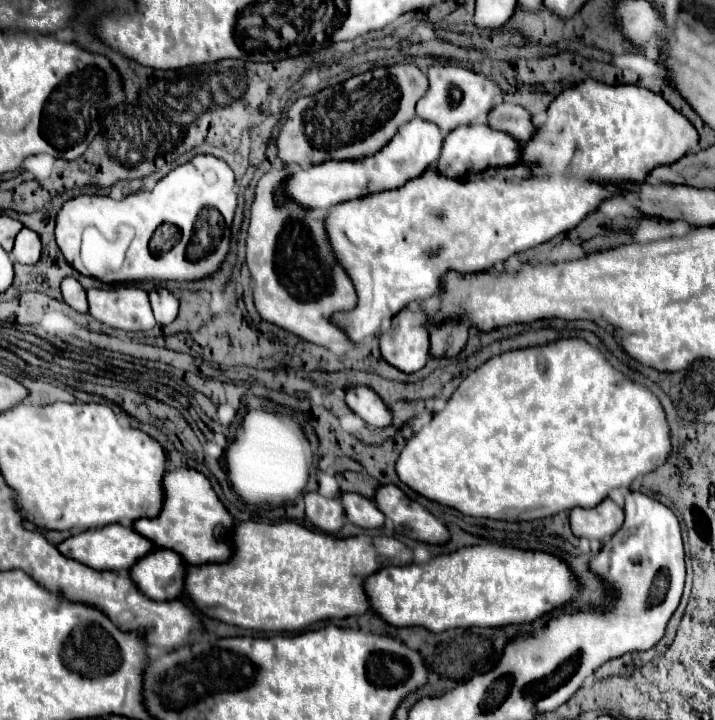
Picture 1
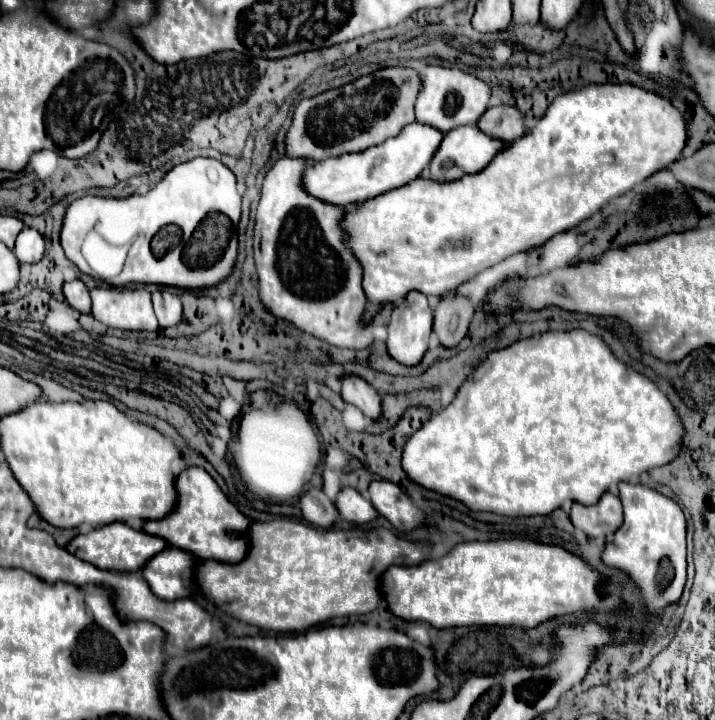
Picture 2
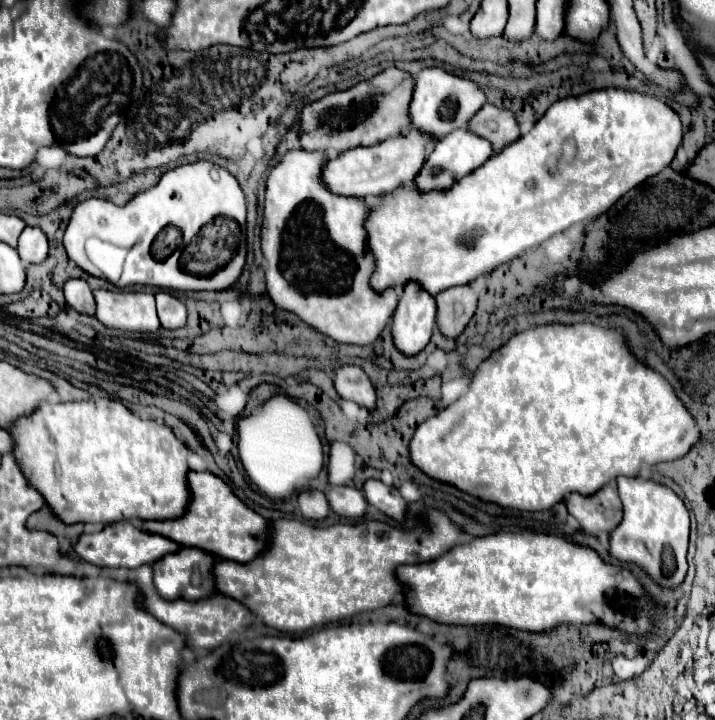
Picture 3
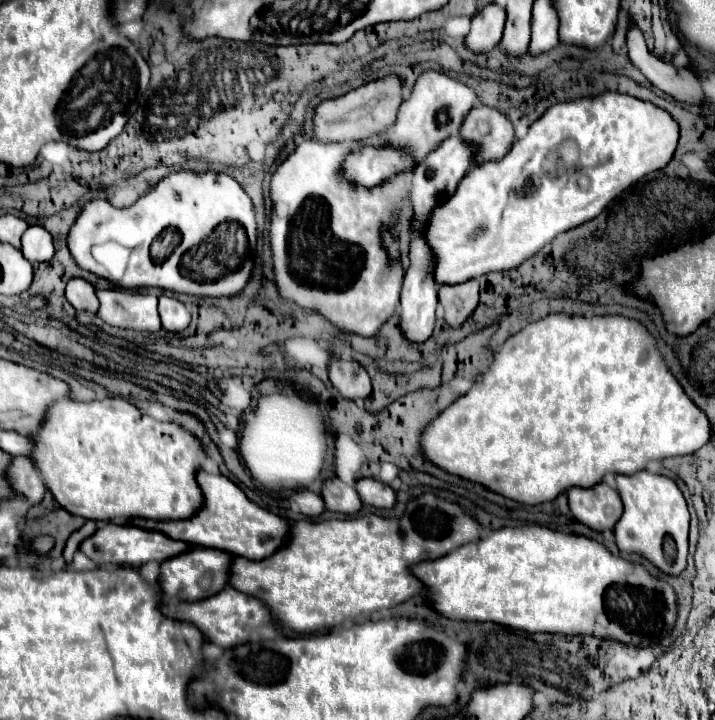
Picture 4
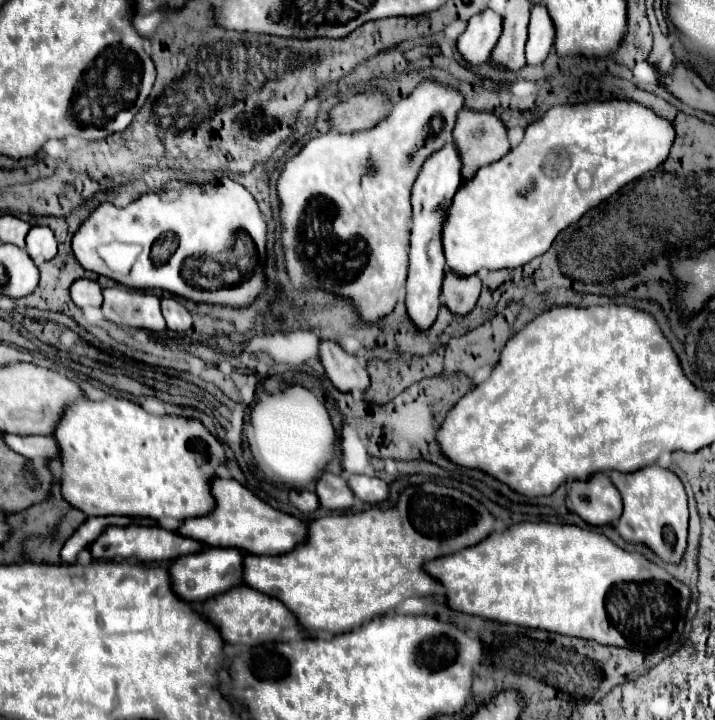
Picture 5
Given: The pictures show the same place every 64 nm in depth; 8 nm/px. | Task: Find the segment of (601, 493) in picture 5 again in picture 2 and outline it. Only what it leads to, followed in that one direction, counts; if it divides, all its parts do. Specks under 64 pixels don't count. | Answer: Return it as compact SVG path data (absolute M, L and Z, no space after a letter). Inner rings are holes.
M604 492L600 496L600 500L592 506L572 502L570 520L574 526L578 526L590 538L614 534L622 524L620 498L614 496L612 492Z

